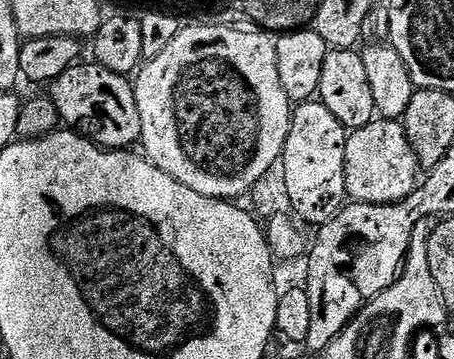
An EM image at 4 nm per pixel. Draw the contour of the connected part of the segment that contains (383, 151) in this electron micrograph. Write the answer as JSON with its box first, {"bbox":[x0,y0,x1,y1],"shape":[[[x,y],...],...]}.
{"bbox":[345,118,420,205],"shape":[[[377,118],[348,136],[345,155],[347,197],[353,203],[388,205],[405,200],[417,187],[420,167],[401,121]]]}

